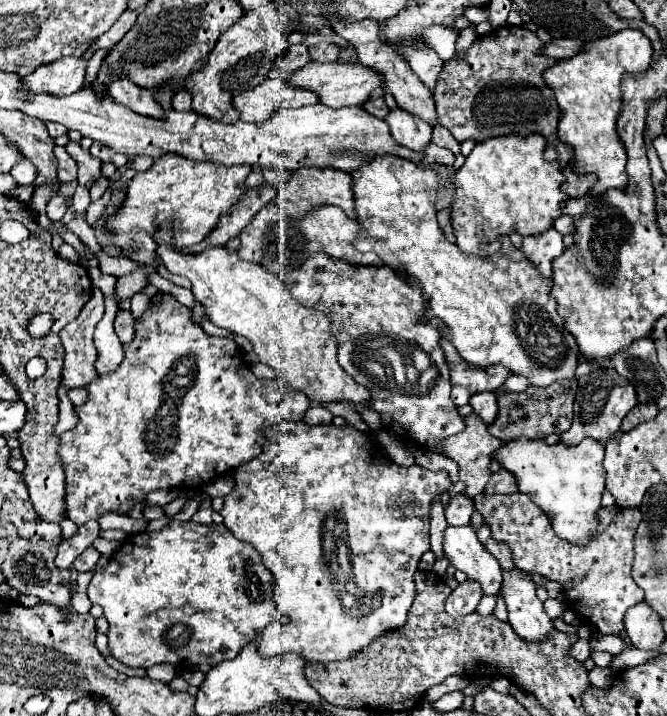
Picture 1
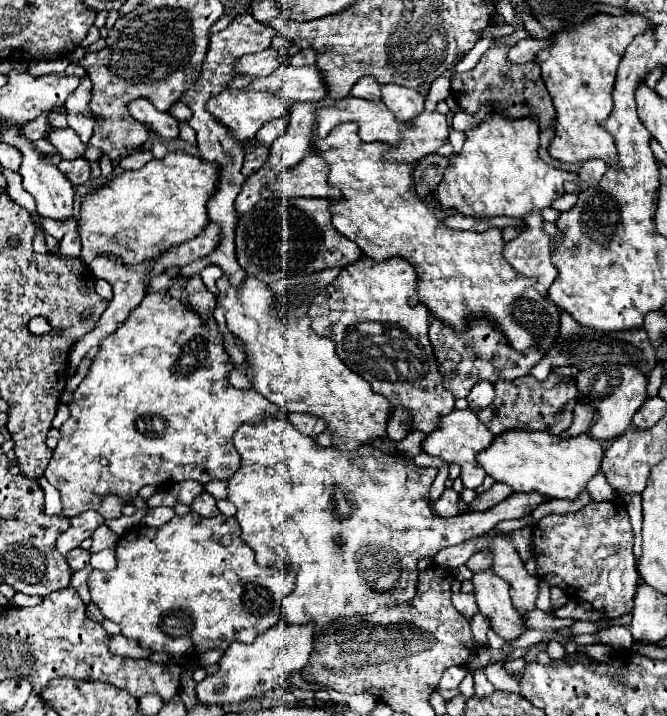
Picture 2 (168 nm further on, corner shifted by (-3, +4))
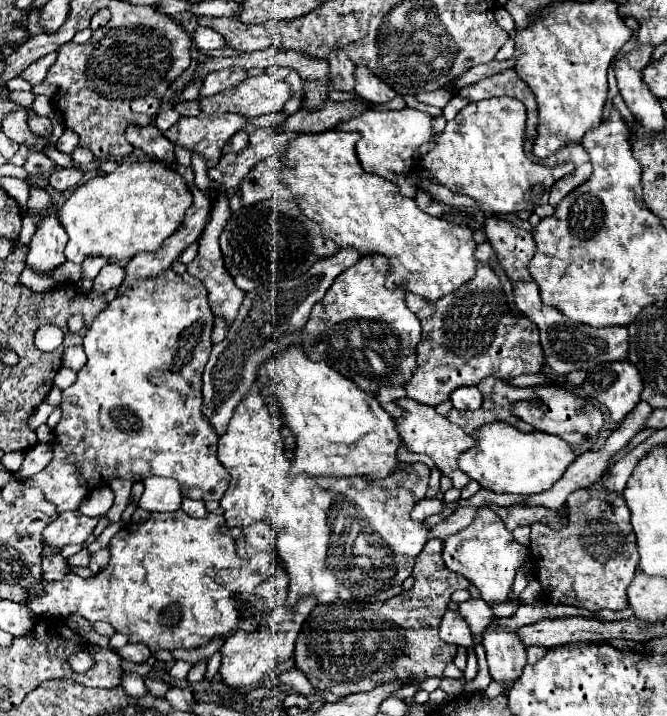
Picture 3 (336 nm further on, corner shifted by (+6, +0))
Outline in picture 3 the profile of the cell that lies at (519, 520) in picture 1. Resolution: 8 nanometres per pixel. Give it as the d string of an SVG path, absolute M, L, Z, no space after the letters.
M584 488L576 490L568 498L568 524L562 530L554 530L542 522L532 524L530 554L534 556L534 572L542 584L542 592L556 604L568 604L586 610L624 610L628 608L626 588L632 582L638 566L636 536L630 524L630 510L620 494L590 496Z

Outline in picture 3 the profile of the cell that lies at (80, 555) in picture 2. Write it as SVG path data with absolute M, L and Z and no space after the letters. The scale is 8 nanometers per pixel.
M52 554L42 560L42 570L44 570L44 580L50 582L50 580L62 580L68 574L70 566L68 560L64 560L60 554Z

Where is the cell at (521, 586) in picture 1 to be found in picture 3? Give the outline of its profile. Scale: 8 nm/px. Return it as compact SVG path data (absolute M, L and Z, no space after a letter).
M488 506L478 508L476 518L468 528L464 528L454 536L448 536L444 540L444 550L442 550L442 558L448 570L468 578L480 590L480 598L488 606L510 600L514 576L518 568L524 564L526 556L528 548L514 540L512 532L506 530L504 522Z

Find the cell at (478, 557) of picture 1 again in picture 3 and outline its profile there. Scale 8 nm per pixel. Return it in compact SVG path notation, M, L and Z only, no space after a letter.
M492 618L492 622L486 626L482 646L486 650L490 676L506 682L510 688L526 666L526 648L524 642L520 642L520 636L504 630L498 620L500 618Z

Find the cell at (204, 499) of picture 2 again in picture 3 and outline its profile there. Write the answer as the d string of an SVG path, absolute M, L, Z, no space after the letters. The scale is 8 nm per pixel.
M184 498L182 500L182 510L194 518L204 518L208 514L208 510L204 508L202 500L192 500L192 498Z

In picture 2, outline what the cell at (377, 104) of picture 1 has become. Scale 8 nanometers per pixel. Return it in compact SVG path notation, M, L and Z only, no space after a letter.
M359 78L355 82L355 86L351 88L351 94L357 98L365 98L365 100L379 100L381 98L381 86L375 78Z

